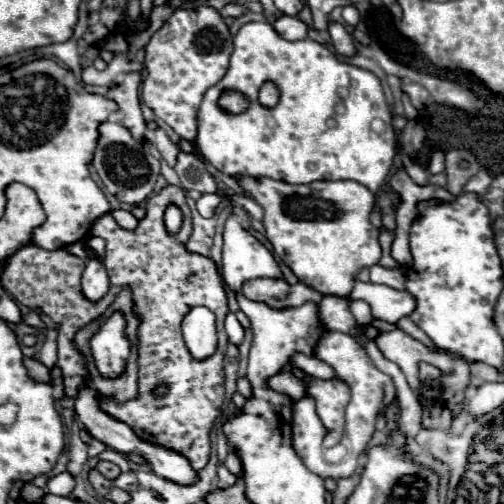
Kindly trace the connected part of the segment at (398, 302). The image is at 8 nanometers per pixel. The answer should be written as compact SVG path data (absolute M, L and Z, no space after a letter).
M355 280L349 300L365 300L377 320L395 324L415 310L415 298L407 290L393 290L389 286Z

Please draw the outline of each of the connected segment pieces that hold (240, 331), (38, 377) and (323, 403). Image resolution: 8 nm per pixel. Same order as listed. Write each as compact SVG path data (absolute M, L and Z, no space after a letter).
M229 312L225 318L225 330L228 336L228 341L236 346L239 346L245 336L245 330L239 324L235 313Z
M25 358L25 360L23 360L23 366L27 368L29 378L35 380L35 382L47 382L49 376L51 376L51 372L49 372L41 362L37 362L37 360L33 360L33 358Z
M303 376L309 382L309 396L315 396L317 400L317 414L323 420L323 424L331 430L325 438L325 446L335 446L343 438L343 416L345 406L349 402L349 392L339 384L339 380L315 380L309 376Z

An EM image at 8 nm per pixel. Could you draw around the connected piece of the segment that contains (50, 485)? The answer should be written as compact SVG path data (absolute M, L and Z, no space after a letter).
M63 472L59 476L51 476L47 480L45 490L49 494L55 494L55 496L69 496L73 492L73 486L75 486L75 480L67 472Z

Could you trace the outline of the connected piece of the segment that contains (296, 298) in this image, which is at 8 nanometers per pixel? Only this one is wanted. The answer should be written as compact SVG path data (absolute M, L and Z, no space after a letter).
M255 278L244 282L243 295L257 302L271 304L271 308L301 306L305 302L319 302L323 296L305 284L287 284L281 278Z

